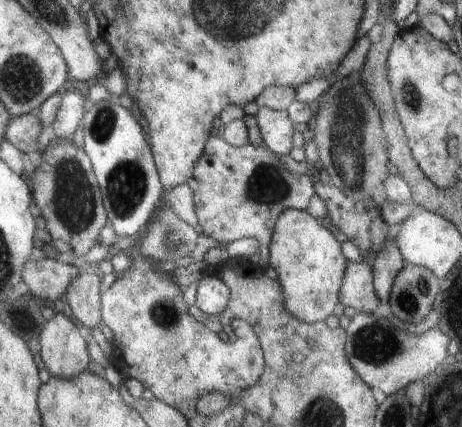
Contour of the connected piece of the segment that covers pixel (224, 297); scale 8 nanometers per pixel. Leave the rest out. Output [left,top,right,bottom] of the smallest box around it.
[197,277,231,316]

